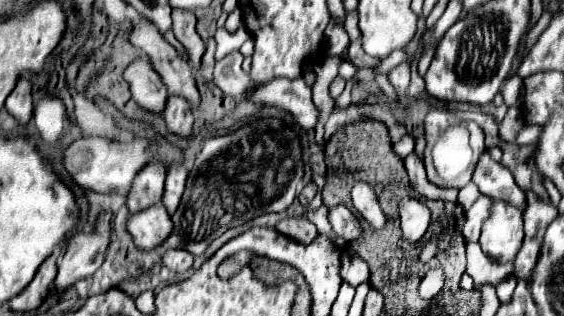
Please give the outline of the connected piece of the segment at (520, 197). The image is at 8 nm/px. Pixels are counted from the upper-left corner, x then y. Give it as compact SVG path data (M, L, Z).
M484 149L484 153L480 155L472 181L478 185L482 195L488 195L500 201L508 201L510 205L516 205L518 209L524 211L526 193L516 185L512 173L502 163L496 163L490 157L488 149Z

